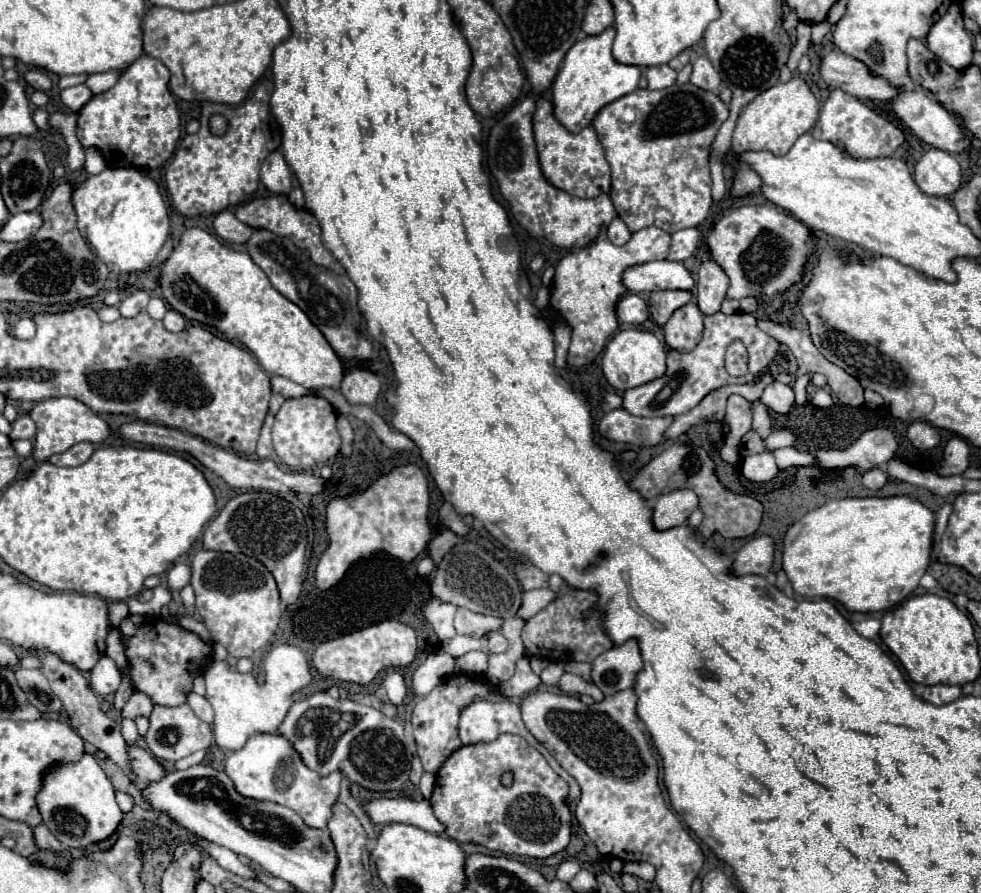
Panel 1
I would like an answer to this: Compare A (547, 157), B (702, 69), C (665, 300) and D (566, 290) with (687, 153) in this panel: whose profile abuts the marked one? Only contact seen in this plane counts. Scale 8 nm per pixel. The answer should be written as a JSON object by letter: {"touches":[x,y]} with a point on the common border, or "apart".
{"A":{"touches":[604,155]},"B":{"touches":[701,88]},"C":"apart","D":{"touches":[654,226]}}

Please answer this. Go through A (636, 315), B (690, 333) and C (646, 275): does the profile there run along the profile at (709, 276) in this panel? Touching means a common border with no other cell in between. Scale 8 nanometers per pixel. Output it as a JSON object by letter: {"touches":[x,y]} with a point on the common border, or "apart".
{"A":"apart","B":{"touches":[698,307]},"C":{"touches":[694,283]}}

